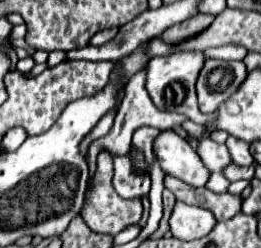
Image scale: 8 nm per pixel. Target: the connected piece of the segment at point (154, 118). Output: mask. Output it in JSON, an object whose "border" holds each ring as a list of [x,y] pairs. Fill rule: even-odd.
{"border":[[[143,70],[141,74],[133,74],[133,78],[129,80],[129,84],[127,84],[127,88],[125,88],[125,98],[123,98],[123,102],[121,102],[121,106],[119,106],[119,112],[117,112],[117,116],[115,116],[115,124],[113,124],[111,132],[109,132],[105,138],[101,138],[101,140],[97,140],[97,142],[93,142],[93,144],[89,146],[87,162],[89,162],[91,176],[93,176],[93,172],[95,172],[97,154],[99,154],[101,150],[109,150],[109,148],[113,148],[113,152],[117,152],[117,154],[123,154],[123,152],[131,146],[131,136],[133,136],[133,132],[135,132],[137,128],[141,128],[141,126],[153,126],[153,128],[165,130],[165,128],[181,126],[185,120],[189,120],[189,118],[185,118],[183,114],[169,114],[169,112],[157,110],[157,106],[153,106],[153,100],[149,98],[147,90],[145,90],[145,74],[147,74],[147,70]]]}

